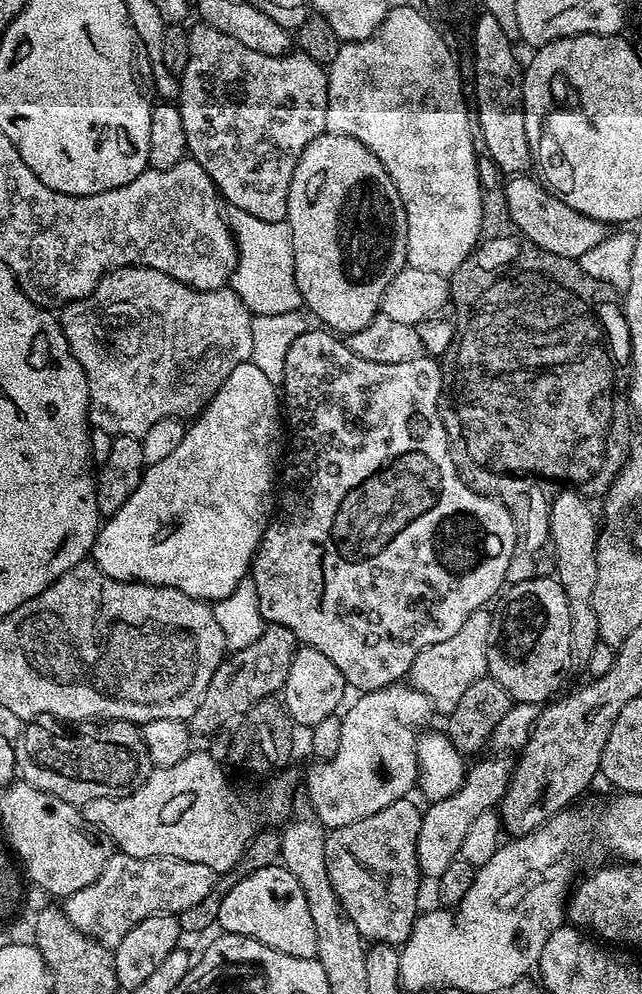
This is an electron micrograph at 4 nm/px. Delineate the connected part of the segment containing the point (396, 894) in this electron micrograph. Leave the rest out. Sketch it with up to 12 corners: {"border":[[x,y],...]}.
{"border":[[421,805],[325,835],[330,882],[365,941],[400,946],[422,881]]}

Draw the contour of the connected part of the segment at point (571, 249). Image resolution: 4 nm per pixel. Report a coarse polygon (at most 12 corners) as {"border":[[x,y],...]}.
{"border":[[539,179],[504,184],[511,227],[579,261],[609,225],[574,210]]}

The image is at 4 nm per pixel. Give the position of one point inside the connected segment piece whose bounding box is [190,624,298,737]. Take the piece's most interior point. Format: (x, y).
(249, 675)

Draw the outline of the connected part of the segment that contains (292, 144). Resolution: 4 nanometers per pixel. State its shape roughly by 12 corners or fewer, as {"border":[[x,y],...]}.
{"border":[[203,22],[178,77],[187,155],[231,207],[288,219],[326,131],[325,65]]}

